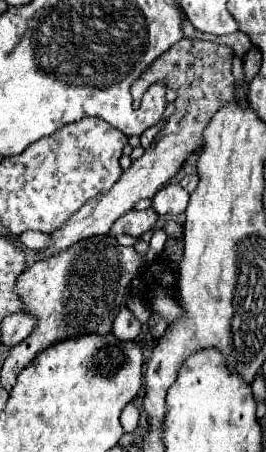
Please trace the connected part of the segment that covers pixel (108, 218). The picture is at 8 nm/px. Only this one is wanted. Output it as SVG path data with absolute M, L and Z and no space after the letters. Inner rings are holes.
M184 38L178 44L174 44L166 54L162 54L150 66L150 70L146 70L142 74L142 78L134 82L134 86L131 86L130 90L134 108L138 108L146 88L152 82L164 80L168 84L168 88L178 92L176 112L168 118L168 124L162 128L162 132L156 134L150 148L146 148L144 154L136 162L132 162L132 166L128 170L124 170L122 178L108 192L100 192L98 196L94 196L86 206L82 206L68 220L66 226L52 232L52 242L46 250L40 250L40 258L58 254L84 238L108 234L110 226L114 224L116 218L120 218L124 212L132 210L138 200L152 198L170 178L174 178L182 170L184 162L192 154L202 150L204 128L210 124L210 120L218 112L218 108L228 104L234 98L232 58L234 58L234 50L230 46L222 46L222 44L214 44L214 42L206 42L206 40Z

